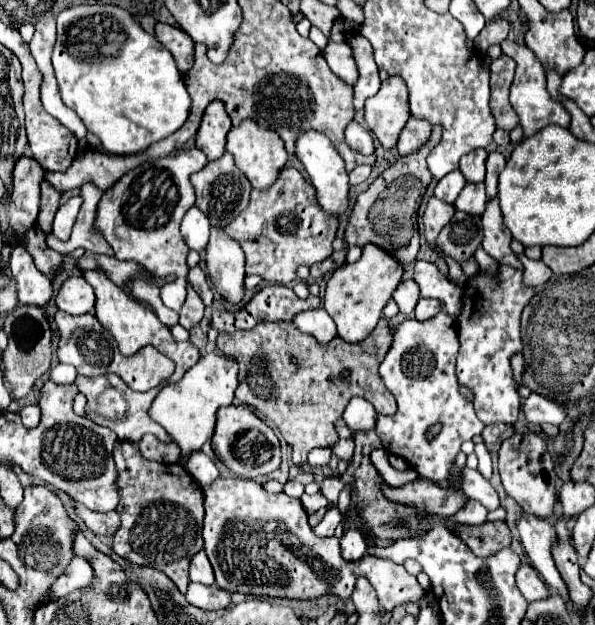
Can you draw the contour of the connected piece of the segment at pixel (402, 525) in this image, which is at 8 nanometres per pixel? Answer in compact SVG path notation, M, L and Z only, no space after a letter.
M373 430L355 432L353 440L355 440L355 456L353 456L347 472L339 478L325 478L321 484L321 492L327 496L327 500L337 502L337 496L343 490L343 486L351 486L351 500L357 502L363 526L365 526L367 534L375 538L377 546L385 546L387 542L393 542L397 538L407 538L409 534L427 532L431 528L431 520L419 520L415 516L415 512L411 512L411 508L403 508L401 504L391 504L385 496L381 496L381 490L379 490L381 476L377 474L377 470L369 462L369 454L372 450L383 447L381 440L377 438L377 434Z

